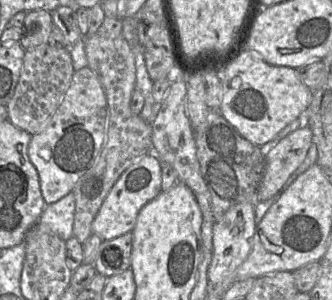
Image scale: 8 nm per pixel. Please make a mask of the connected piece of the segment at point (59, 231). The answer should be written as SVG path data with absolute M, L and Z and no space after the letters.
M70 192L57 202L47 204L33 227L66 241L73 237L74 212L75 195Z

